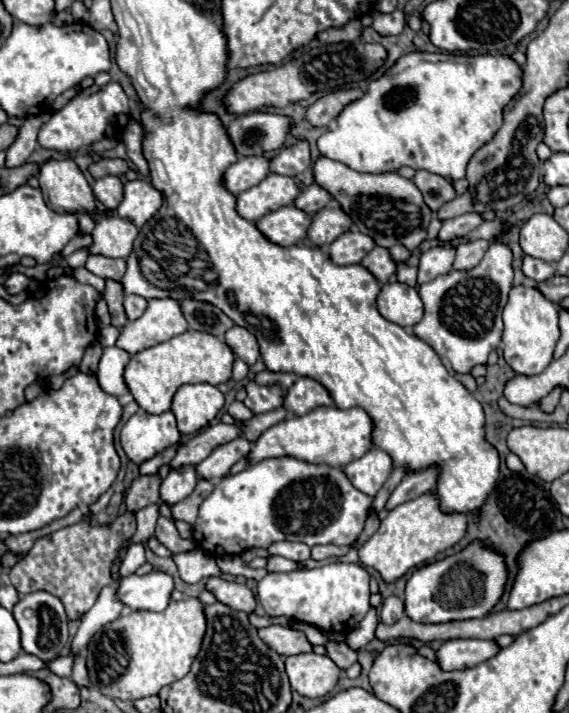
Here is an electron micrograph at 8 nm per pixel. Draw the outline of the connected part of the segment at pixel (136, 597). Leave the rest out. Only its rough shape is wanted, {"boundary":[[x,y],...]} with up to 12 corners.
{"boundary":[[156,571],[122,579],[118,599],[132,611],[164,611],[174,579]]}

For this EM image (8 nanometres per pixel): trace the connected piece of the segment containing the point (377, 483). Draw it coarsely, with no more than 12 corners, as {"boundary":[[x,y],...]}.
{"boundary":[[378,447],[342,467],[354,487],[376,495],[394,469]]}

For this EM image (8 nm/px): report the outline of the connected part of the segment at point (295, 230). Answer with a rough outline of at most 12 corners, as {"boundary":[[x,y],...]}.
{"boundary":[[296,205],[258,219],[256,227],[272,243],[306,241],[312,217]]}

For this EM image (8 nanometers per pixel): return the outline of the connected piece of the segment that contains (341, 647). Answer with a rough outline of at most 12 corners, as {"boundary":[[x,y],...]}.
{"boundary":[[330,643],[328,657],[346,671],[358,661],[346,643]]}

